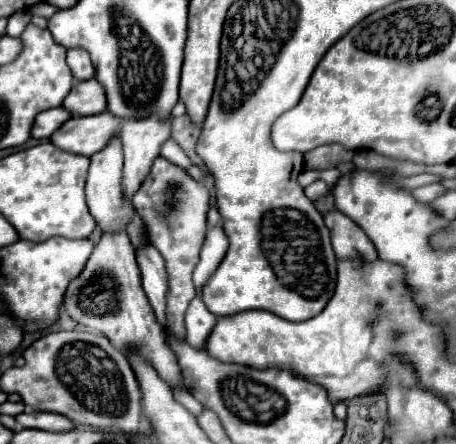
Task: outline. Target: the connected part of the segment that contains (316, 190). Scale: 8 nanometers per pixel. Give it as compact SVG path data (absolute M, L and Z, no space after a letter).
M314 182L314 184L310 184L310 186L306 186L304 188L304 194L312 200L312 202L316 202L316 200L320 200L320 198L324 198L326 196L326 182Z

